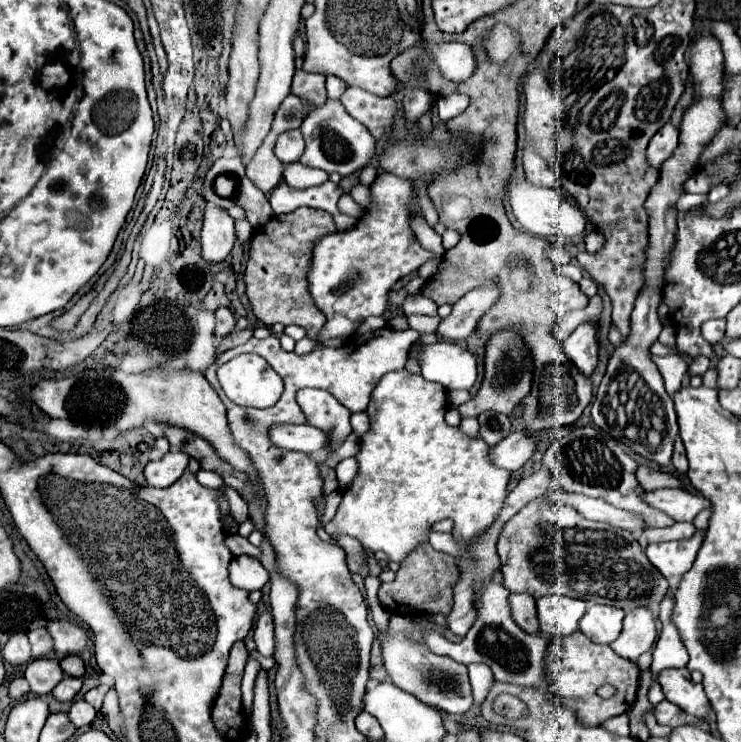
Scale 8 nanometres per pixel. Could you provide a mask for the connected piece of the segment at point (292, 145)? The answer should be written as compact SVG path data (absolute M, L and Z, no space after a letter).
M286 130L284 134L278 136L276 146L274 146L274 154L278 156L278 160L282 160L284 164L296 162L304 152L304 138L300 130Z

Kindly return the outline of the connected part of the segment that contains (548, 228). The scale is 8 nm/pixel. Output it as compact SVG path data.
M510 182L510 206L516 216L516 220L522 224L522 228L530 234L538 234L540 238L550 236L576 236L586 230L586 216L556 188L536 188L530 182Z

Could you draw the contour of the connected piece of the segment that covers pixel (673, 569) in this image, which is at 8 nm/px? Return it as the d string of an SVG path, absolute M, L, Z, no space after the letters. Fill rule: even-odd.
M694 534L690 540L652 544L646 548L646 556L666 580L678 580L684 572L692 568L700 546L702 546L702 536Z

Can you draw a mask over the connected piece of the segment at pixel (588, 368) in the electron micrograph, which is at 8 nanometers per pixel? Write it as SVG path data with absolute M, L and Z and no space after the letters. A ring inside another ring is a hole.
M580 324L580 328L564 342L564 352L584 376L590 376L598 366L598 344L592 324Z

